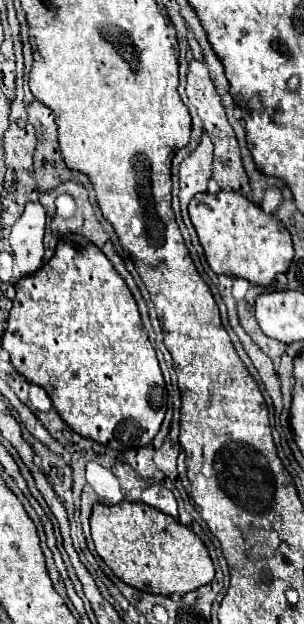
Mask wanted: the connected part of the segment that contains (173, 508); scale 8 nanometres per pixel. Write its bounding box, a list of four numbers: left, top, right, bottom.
[141,484,179,518]

